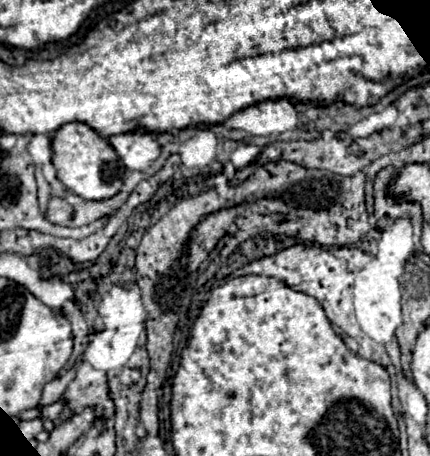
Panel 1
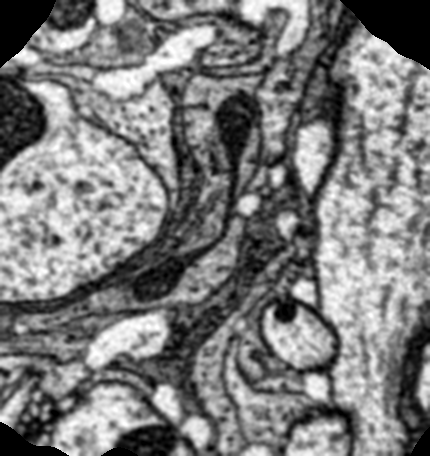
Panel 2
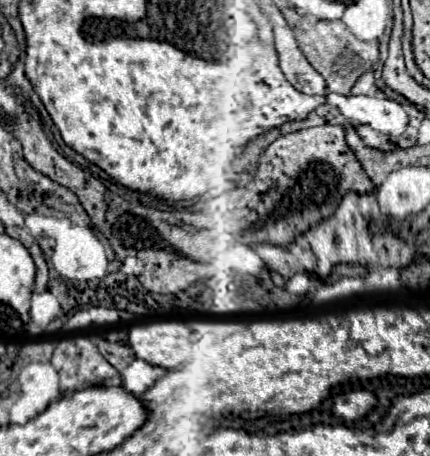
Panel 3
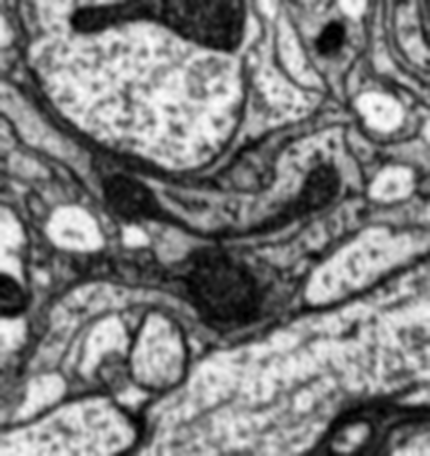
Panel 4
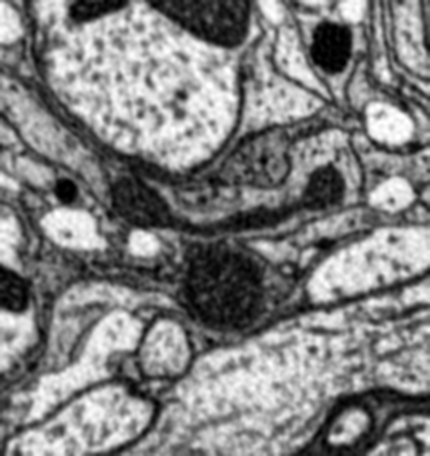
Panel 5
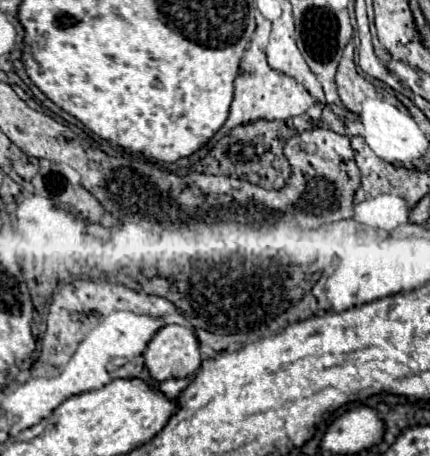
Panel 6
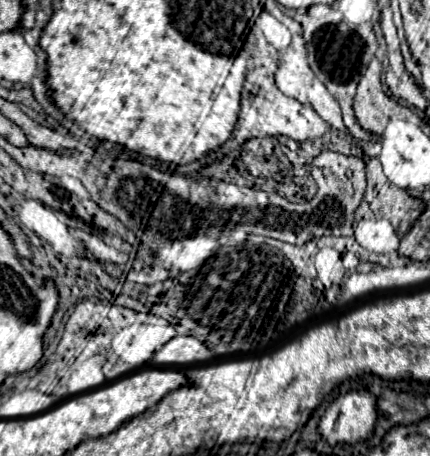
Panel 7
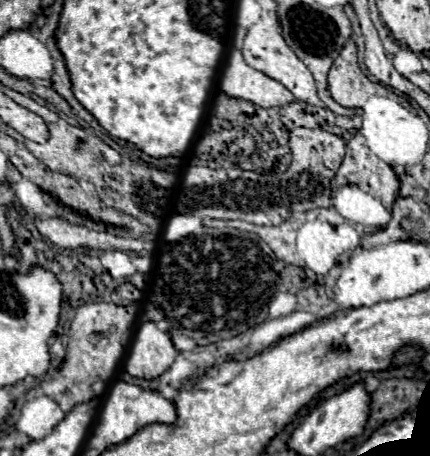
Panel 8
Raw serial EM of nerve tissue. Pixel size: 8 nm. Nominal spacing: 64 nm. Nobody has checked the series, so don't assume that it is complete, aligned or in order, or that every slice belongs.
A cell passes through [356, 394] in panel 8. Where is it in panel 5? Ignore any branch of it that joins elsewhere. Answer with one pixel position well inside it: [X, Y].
[349, 425]

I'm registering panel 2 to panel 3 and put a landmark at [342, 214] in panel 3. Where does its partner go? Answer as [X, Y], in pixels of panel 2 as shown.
[267, 106]

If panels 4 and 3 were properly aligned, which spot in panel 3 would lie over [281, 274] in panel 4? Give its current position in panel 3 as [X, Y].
[285, 282]

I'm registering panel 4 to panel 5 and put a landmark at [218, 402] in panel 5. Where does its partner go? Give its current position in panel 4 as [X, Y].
[215, 410]

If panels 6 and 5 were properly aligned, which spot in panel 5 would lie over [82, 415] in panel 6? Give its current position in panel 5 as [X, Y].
[84, 411]

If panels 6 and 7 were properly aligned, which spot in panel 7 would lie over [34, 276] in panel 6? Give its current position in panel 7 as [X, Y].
[52, 291]

